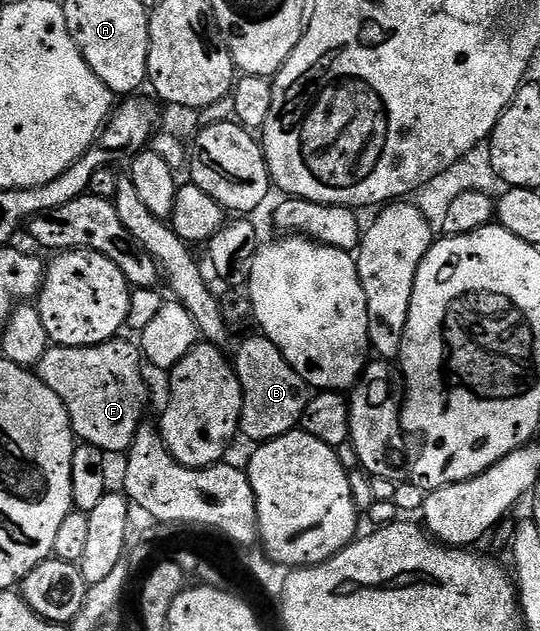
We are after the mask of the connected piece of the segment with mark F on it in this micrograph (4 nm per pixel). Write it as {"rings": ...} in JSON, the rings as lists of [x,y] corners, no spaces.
{"rings":[[[124,339],[107,340],[93,348],[52,346],[38,365],[40,381],[62,398],[77,441],[98,446],[105,454],[127,453],[142,423],[140,411],[148,400],[139,347]]]}

